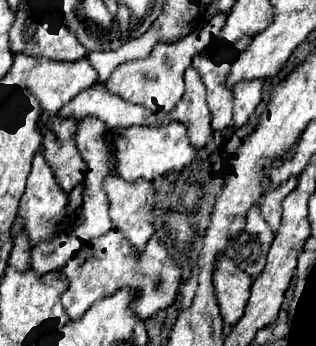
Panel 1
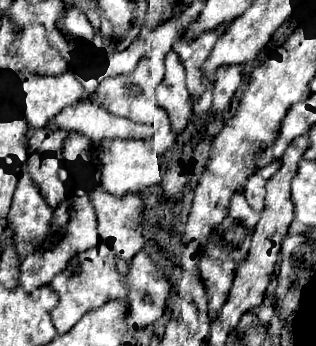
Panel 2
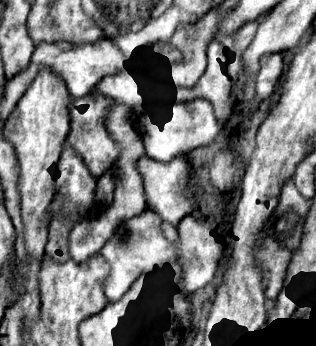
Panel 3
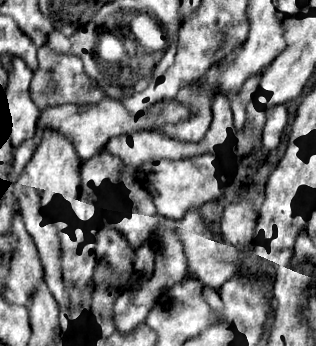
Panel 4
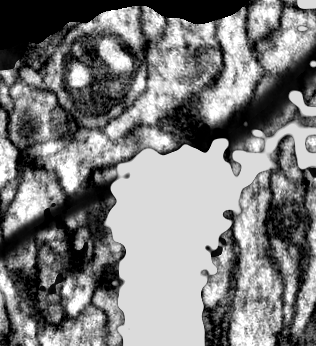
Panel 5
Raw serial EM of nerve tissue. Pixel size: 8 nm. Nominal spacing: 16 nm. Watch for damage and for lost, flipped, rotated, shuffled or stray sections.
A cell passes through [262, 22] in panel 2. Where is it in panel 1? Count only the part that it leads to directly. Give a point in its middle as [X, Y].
[298, 11]

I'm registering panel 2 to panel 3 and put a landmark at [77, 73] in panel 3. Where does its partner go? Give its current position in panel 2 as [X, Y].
[38, 103]

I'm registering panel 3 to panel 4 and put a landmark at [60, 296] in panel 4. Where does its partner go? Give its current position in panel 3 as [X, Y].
[19, 222]

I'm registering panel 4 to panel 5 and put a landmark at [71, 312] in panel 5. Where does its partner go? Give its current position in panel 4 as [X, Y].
[124, 329]

